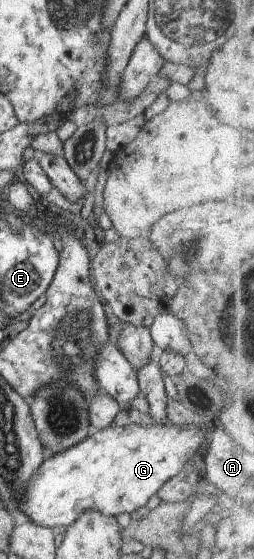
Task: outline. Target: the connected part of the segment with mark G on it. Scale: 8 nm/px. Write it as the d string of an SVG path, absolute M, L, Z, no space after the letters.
M116 424L110 425L102 431L91 431L80 443L48 455L32 473L28 479L22 499L18 503L18 510L21 511L32 525L50 528L57 531L58 527L68 527L70 523L76 521L80 513L86 509L98 511L108 517L116 517L120 513L132 513L138 507L146 504L151 495L154 495L162 487L165 481L174 477L184 463L190 463L191 458L196 453L200 441L204 437L202 431L206 428L178 425L126 425L120 427Z

